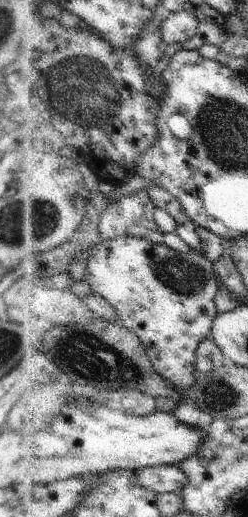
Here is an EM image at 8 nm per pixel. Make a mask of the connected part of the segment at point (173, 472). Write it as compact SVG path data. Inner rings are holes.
M164 464L159 466L148 466L136 471L136 483L154 490L157 494L168 492L181 492L188 482L187 473L180 465Z

